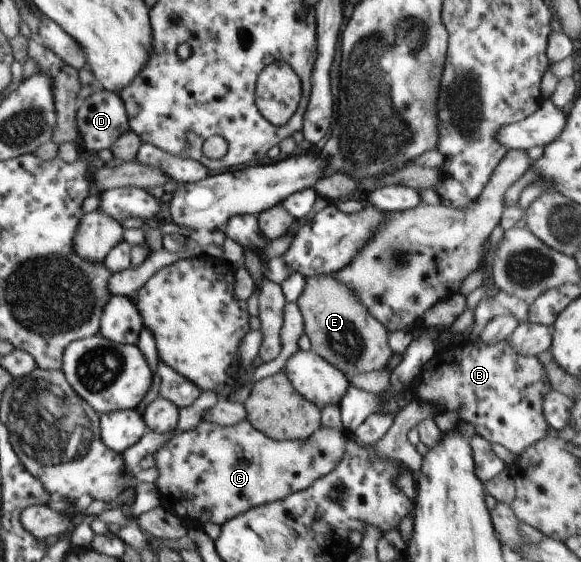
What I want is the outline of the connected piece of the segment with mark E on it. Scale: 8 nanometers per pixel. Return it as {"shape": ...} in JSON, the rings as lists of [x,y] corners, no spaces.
{"shape":[[[333,274],[305,278],[305,286],[297,301],[305,323],[305,334],[311,341],[311,350],[326,358],[332,365],[341,369],[350,379],[355,373],[373,372],[384,369],[394,356],[388,343],[389,331],[361,304],[354,290],[338,281]]]}

